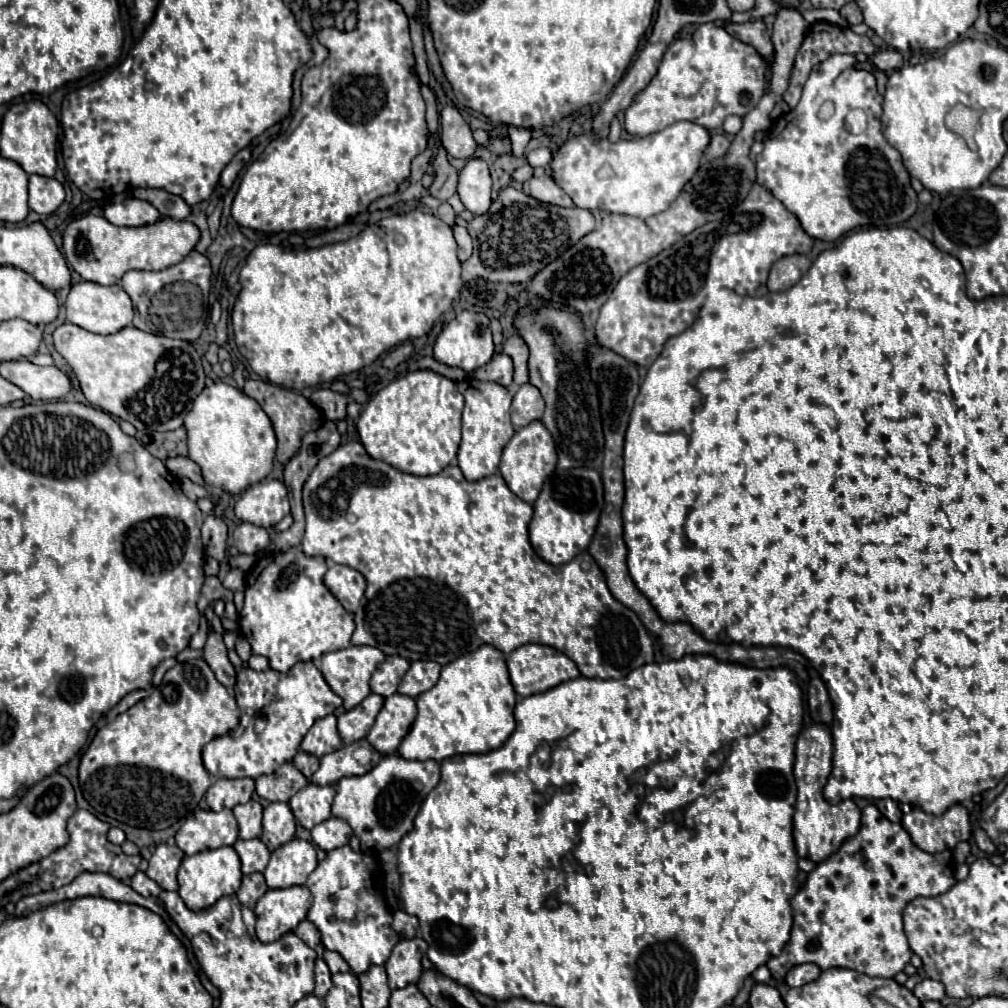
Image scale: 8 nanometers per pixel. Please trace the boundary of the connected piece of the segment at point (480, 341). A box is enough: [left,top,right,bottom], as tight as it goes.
[433,310,495,372]

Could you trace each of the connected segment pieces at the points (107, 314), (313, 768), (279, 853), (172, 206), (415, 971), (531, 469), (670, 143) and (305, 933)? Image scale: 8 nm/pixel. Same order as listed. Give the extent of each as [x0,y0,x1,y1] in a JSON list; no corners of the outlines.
[[67,280,133,334],[293,752,319,778],[265,838,317,888],[133,188,191,220],[385,938,427,988],[499,422,557,504],[549,122,709,218],[295,920,321,948]]

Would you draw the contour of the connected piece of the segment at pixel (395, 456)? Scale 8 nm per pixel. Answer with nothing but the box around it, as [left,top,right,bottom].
[357,370,463,476]

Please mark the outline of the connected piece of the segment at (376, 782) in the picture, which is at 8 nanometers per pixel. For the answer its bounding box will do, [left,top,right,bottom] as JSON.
[333,754,439,852]

